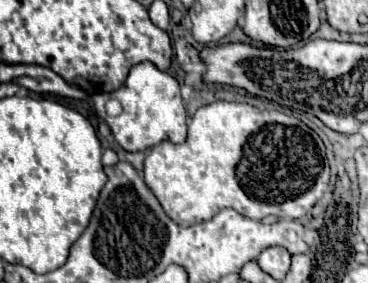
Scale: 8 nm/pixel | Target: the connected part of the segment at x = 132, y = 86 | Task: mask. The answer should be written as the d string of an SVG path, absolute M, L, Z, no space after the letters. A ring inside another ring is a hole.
M138 64L130 70L126 82L114 90L104 94L94 94L94 108L102 120L110 126L116 142L126 152L140 152L146 148L152 148L164 140L170 142L184 142L186 140L186 110L180 98L180 84L176 78L172 78L168 72L160 72L154 64ZM116 98L122 104L122 114L116 118L108 118L104 112L104 104Z

